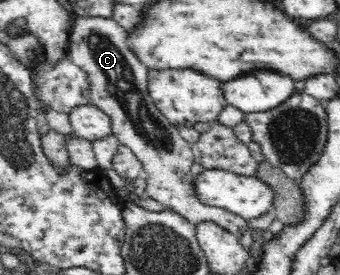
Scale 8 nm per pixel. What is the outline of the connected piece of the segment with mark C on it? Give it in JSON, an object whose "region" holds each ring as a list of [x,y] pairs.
{"region":[[[72,16],[66,52],[73,63],[88,72],[89,79],[92,80],[91,105],[111,117],[112,135],[120,145],[127,146],[142,162],[142,176],[147,184],[145,194],[169,211],[185,218],[190,224],[197,226],[209,222],[221,226],[234,234],[246,249],[251,248],[252,229],[247,225],[248,222],[199,199],[195,189],[196,176],[191,174],[194,162],[192,144],[181,138],[176,126],[150,100],[147,89],[149,68],[139,61],[131,50],[127,31],[120,23],[113,19],[113,16]]]}

